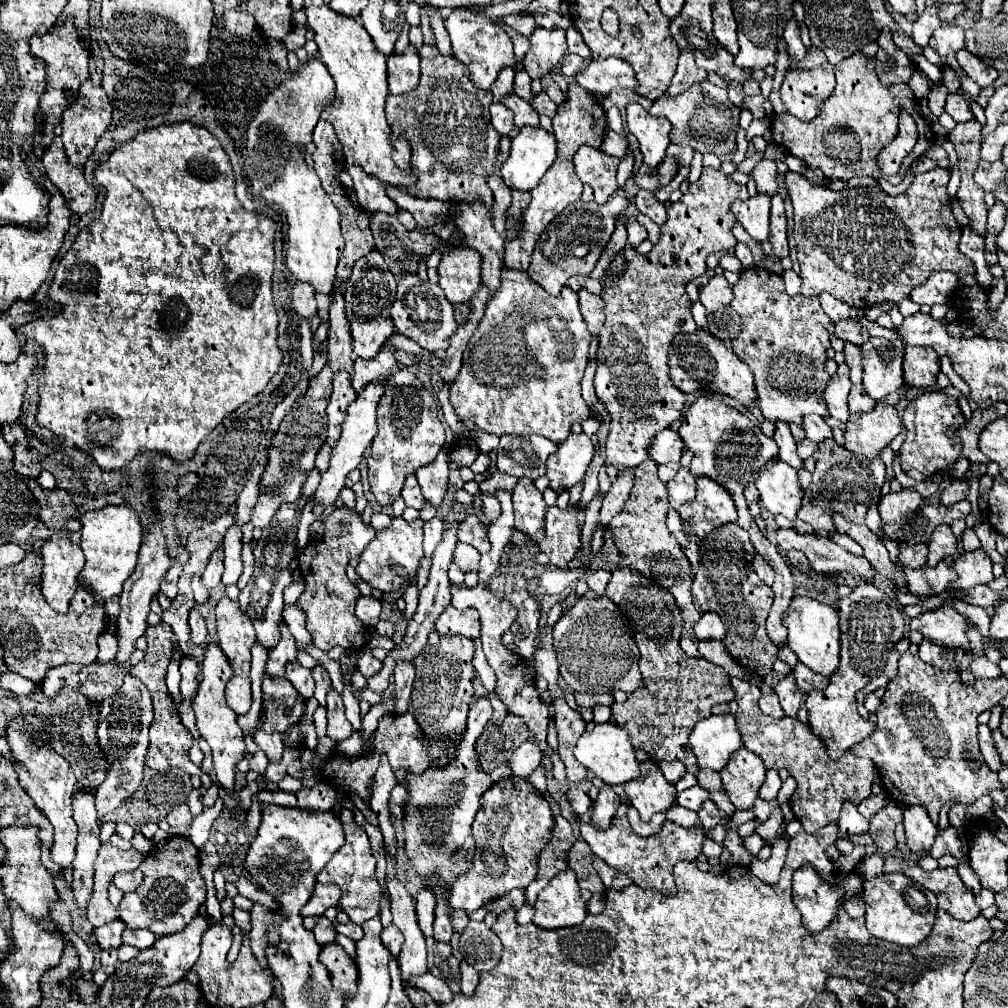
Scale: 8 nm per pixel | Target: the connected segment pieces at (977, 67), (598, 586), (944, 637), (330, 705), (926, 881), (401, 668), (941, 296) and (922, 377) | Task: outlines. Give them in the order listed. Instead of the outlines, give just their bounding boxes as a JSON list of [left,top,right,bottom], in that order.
[[956,48,998,88],[586,570,610,596],[910,604,972,652],[326,688,352,744],[884,854,980,922],[394,662,414,714],[908,272,958,306],[904,346,940,388]]

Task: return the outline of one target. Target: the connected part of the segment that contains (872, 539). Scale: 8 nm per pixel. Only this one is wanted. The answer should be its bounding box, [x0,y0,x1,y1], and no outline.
[832,512,906,592]

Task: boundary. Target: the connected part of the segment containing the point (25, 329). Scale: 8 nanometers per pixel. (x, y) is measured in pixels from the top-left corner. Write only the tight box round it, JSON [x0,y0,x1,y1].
[20,124,282,470]

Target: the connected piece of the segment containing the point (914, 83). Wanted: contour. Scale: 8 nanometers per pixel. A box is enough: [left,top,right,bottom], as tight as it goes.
[908,70,932,98]

